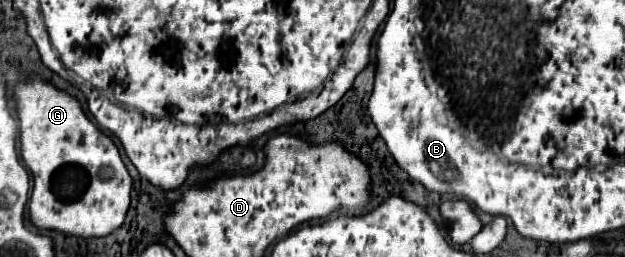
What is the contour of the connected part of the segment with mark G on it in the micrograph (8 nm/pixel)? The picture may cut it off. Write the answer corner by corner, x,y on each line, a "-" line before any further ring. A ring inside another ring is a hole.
42,79
24,81
16,87
16,103
20,127
30,127
20,135
22,141
22,159
32,171
34,189
30,195
30,219
40,229
54,229
64,235
76,237
104,237
116,231
126,217
130,207
130,189
132,177
126,171
126,165
118,153
114,141
104,135
80,109
80,103
64,91
58,91

